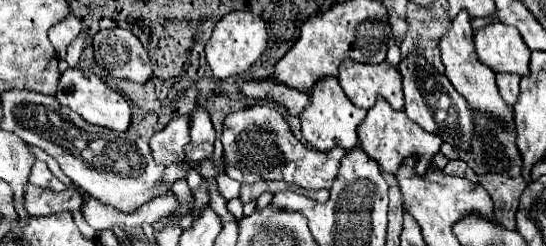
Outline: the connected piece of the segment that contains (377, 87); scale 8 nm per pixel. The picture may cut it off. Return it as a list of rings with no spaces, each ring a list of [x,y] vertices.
[[[351,58],[339,66],[339,84],[347,98],[365,110],[375,104],[377,96],[383,96],[395,110],[403,108],[401,74],[391,62],[361,64]]]

